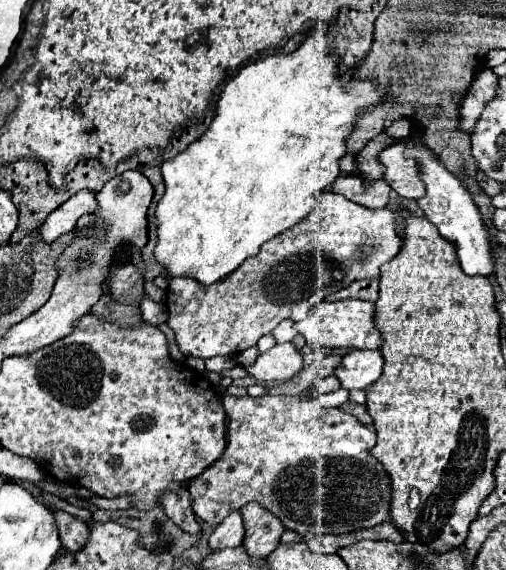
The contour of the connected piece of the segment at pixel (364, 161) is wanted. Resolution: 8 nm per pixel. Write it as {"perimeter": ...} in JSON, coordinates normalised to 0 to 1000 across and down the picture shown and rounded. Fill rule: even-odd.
{"perimeter":[[[755,230],[751,237],[743,237],[708,272],[704,272],[704,296],[711,304],[711,311],[719,311],[719,321],[727,318],[747,318],[759,311],[759,289],[751,289],[747,272],[755,268],[755,261],[767,258],[767,247],[759,240],[763,233]]]}

